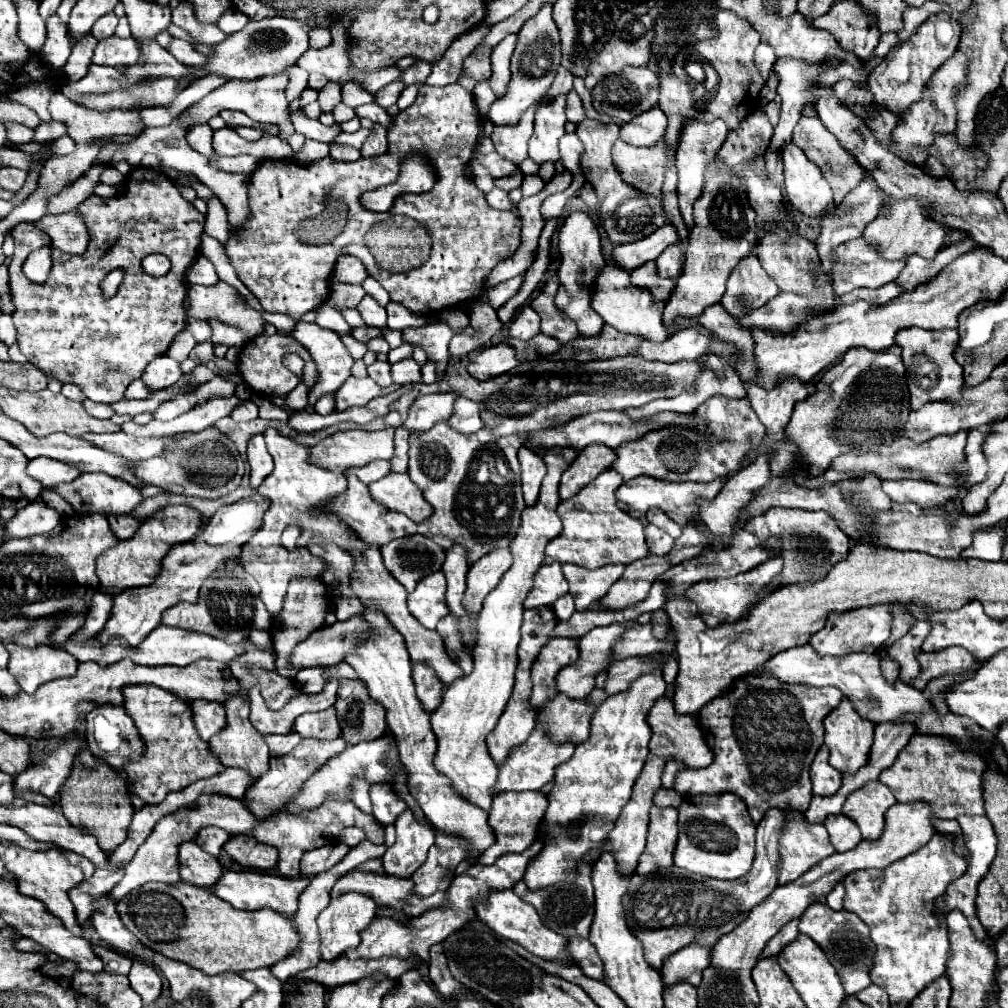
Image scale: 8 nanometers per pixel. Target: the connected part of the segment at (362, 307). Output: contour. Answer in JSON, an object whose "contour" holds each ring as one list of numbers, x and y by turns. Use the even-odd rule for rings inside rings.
{"contour":[[365,295,361,299,361,303,357,305,357,311,361,313,361,317,365,319,365,323,369,327,385,327,387,325,387,315,385,315,385,309,369,295]]}

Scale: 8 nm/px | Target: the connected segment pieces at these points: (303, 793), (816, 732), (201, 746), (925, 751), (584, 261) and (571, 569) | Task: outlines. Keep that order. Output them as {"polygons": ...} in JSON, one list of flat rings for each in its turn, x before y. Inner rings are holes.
{"polygons":[[[387,731,381,739,373,739,373,743,357,743,357,745,349,745,341,755,329,759,329,763,325,763,315,775,311,775,301,791,289,799,281,809,277,809,275,813,283,811,283,813,291,813,291,815,301,815,305,811,313,811,319,805,323,805,327,799,335,799,335,801,349,801,351,799,351,783,355,779,365,779,369,783,389,783,395,777,395,771,391,767,387,767,387,763,393,763,395,767,399,767,405,775,407,769,403,767,399,755,397,755,397,745,393,741,393,735]],[[747,677,737,681,733,693,709,701,699,711,699,725,705,741,715,753,715,761,707,769,689,769,687,773,679,773,675,777,673,789,681,795,713,795,717,791,733,791,735,795,741,795,741,799,747,803,749,815,755,825,759,825,759,821,771,807,793,807,801,813,807,811,813,797,809,767,817,749,823,745,823,719,841,703,841,699,843,695,835,687,813,689,803,685,783,685,777,683,773,677]],[[129,685,123,689,125,709,135,721,141,739,145,743,145,755,137,763,127,763,125,773,129,779,129,789,139,795,145,803,161,803,169,793,183,791,187,785,221,775,225,765,217,755,211,755,209,743,205,743,191,721,189,703,181,703,169,691,153,685]],[[915,733,907,747,897,755,893,767,885,769,879,777,899,803,927,803,939,819,957,819,959,815,985,813,983,809,983,773,985,759,979,753,965,751,957,739,945,735],[931,793,931,801,927,799]],[[573,211,559,229,559,251,561,251,561,267,557,271,559,277,559,291,555,295,555,305,563,311,571,321,575,321,577,331,581,337,595,337,603,331,605,321,601,315,591,307,593,285,601,269,605,267,605,259,601,255,599,231,595,223,589,219,587,213]],[[563,564,563,575,569,583,569,593,574,597,576,611,583,612,587,610,587,607,594,602,602,598,609,590,609,587,621,579,625,567,599,567,597,571,589,571,585,567,579,567,573,564]]]}

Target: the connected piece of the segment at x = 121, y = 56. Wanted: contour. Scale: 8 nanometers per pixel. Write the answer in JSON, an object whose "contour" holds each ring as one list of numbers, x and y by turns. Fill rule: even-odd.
{"contour":[[117,35,97,41,95,53,93,53,93,63,97,65,133,65,139,59,139,49,137,41,133,37,121,39]]}

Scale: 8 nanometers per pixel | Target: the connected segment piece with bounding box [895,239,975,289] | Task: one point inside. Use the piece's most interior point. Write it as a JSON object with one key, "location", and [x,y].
{"location":[917,271]}

